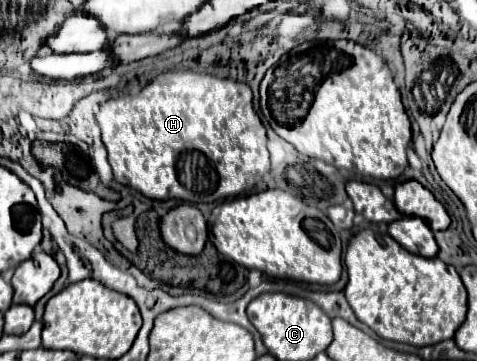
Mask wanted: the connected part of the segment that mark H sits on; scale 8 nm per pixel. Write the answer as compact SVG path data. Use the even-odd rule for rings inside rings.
M169 71L157 75L137 95L105 101L95 117L103 133L103 145L107 147L115 181L137 189L149 199L213 203L251 191L269 171L267 135L253 109L247 83L195 71Z

